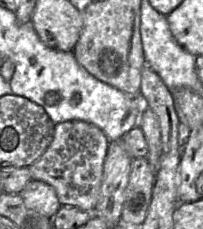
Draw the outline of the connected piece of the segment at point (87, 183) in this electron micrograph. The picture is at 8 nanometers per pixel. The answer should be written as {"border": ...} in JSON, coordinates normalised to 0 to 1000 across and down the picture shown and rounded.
{"border":[[[419,528],[271,546],[266,603],[212,677],[138,734],[158,786],[256,812],[310,900],[463,926],[498,843],[507,721],[542,616],[478,550]]]}

